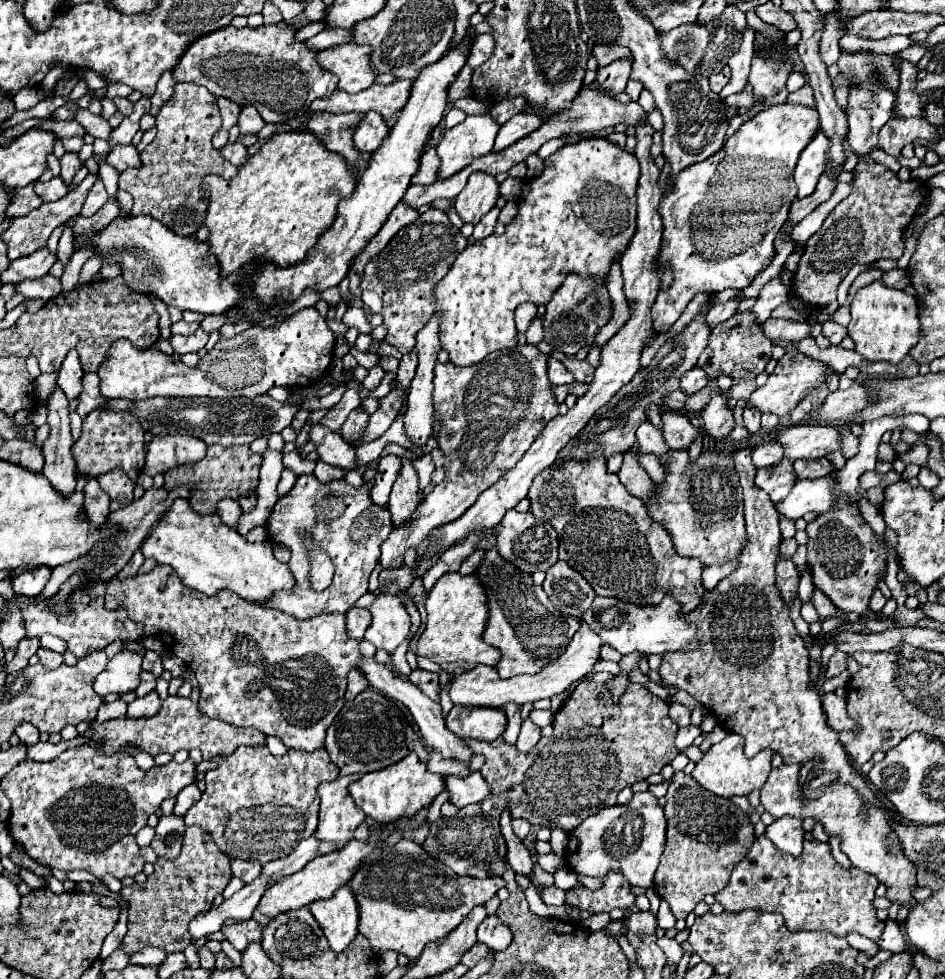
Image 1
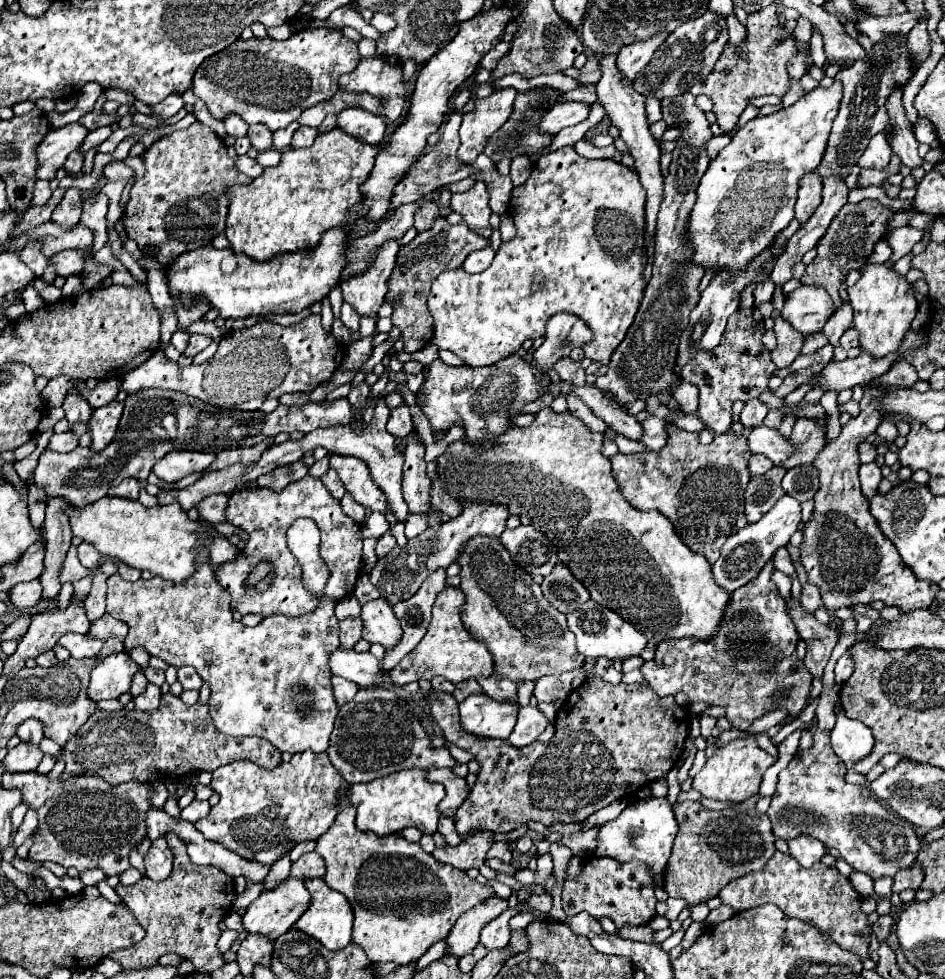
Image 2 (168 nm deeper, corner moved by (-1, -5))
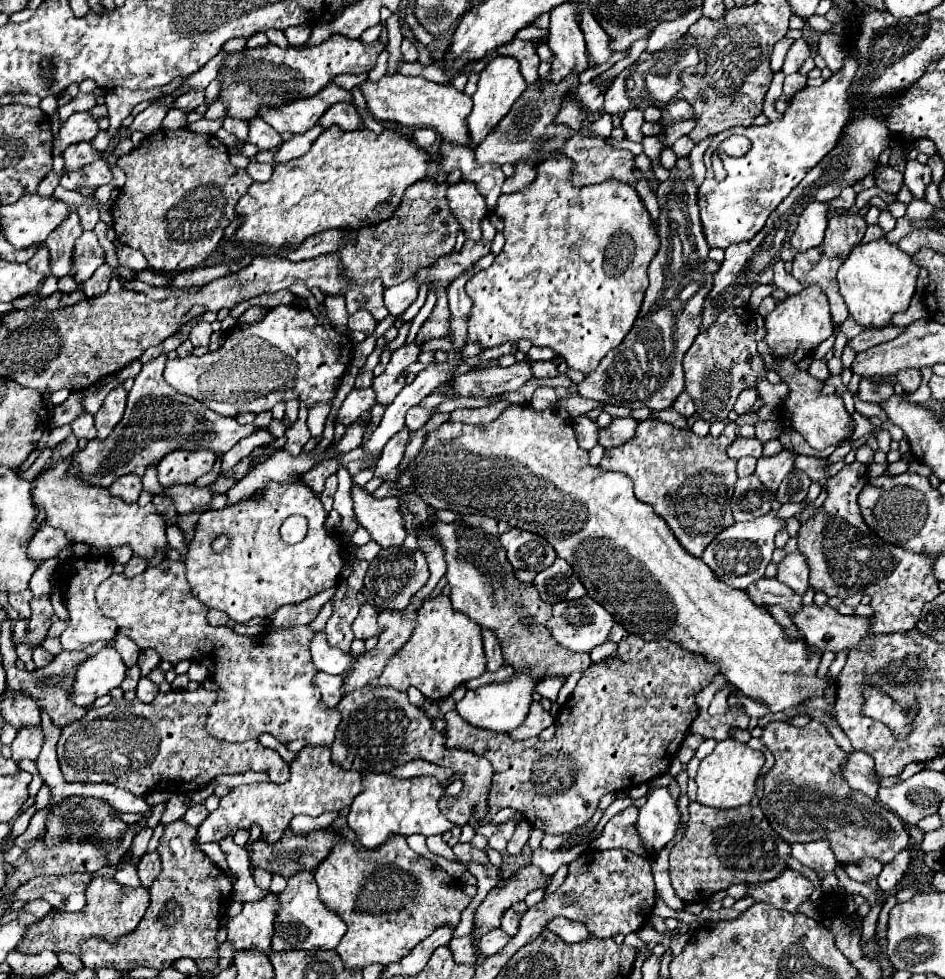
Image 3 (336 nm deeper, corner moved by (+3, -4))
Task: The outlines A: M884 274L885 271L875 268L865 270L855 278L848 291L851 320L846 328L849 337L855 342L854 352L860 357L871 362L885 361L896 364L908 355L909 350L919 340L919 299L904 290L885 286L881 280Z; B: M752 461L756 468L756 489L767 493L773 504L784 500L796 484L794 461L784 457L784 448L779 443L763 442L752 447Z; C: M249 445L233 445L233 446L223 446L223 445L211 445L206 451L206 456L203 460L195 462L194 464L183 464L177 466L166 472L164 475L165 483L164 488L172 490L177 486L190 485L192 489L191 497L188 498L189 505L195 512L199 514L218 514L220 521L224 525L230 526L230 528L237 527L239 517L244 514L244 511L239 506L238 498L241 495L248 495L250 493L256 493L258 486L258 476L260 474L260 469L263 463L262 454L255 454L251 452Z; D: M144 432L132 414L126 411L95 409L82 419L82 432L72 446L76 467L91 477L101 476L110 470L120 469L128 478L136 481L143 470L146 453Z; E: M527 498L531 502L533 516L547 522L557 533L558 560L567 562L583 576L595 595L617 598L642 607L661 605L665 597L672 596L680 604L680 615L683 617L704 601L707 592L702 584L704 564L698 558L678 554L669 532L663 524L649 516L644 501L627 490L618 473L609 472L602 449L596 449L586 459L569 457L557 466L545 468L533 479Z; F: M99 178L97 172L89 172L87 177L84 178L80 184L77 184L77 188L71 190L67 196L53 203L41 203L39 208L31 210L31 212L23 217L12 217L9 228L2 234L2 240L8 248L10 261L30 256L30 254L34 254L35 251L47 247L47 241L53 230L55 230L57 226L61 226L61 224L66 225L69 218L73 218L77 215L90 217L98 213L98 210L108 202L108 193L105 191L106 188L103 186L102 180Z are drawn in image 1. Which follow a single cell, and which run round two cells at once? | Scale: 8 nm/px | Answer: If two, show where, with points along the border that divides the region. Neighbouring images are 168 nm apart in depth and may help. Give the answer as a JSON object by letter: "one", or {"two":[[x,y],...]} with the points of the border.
{"A":{"two":[[880,280],[874,279],[861,286],[854,293],[851,300]]},"B":{"two":[[784,457],[773,465],[756,469]]},"C":{"two":[[237,500],[231,497],[222,497],[215,504],[216,512]]},"D":"one","E":"one","F":{"two":[[99,179],[90,188],[82,203],[80,214]]}}

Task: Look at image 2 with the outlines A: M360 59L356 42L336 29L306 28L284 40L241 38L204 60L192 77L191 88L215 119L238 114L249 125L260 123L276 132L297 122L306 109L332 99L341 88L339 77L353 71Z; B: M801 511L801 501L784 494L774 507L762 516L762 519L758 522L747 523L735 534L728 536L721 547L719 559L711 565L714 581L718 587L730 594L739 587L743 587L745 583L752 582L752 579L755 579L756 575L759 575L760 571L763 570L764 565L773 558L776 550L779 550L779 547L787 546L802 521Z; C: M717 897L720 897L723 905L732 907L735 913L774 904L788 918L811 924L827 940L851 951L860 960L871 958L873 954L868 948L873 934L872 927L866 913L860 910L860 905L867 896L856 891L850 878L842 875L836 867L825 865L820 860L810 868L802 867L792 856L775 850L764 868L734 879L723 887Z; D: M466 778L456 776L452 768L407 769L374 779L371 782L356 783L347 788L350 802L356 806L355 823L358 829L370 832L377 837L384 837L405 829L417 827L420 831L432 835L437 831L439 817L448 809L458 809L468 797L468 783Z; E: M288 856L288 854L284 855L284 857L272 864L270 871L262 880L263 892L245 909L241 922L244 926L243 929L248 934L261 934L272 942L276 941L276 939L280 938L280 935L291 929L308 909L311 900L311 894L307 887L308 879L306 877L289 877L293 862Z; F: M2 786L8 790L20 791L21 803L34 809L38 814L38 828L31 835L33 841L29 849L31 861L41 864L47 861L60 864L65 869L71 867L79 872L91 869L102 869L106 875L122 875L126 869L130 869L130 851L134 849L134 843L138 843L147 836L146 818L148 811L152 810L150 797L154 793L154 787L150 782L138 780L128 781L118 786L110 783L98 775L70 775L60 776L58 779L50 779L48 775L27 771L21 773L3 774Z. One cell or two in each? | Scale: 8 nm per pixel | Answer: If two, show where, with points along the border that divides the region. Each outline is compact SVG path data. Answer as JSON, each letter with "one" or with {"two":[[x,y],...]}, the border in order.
{"A":"one","B":"one","C":"one","D":{"two":[[427,770],[426,776],[444,789],[443,799],[436,807],[440,814]]},"E":{"two":[[289,877],[270,890],[263,891]]},"F":"one"}

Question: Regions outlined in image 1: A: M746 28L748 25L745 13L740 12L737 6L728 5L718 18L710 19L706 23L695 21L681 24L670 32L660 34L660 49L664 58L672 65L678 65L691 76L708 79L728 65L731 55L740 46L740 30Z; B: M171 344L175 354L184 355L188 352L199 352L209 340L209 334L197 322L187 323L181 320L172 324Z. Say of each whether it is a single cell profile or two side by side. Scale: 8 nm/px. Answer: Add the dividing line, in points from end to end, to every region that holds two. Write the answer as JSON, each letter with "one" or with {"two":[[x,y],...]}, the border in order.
{"A":"one","B":{"two":[[200,327],[190,334],[172,335]]}}

